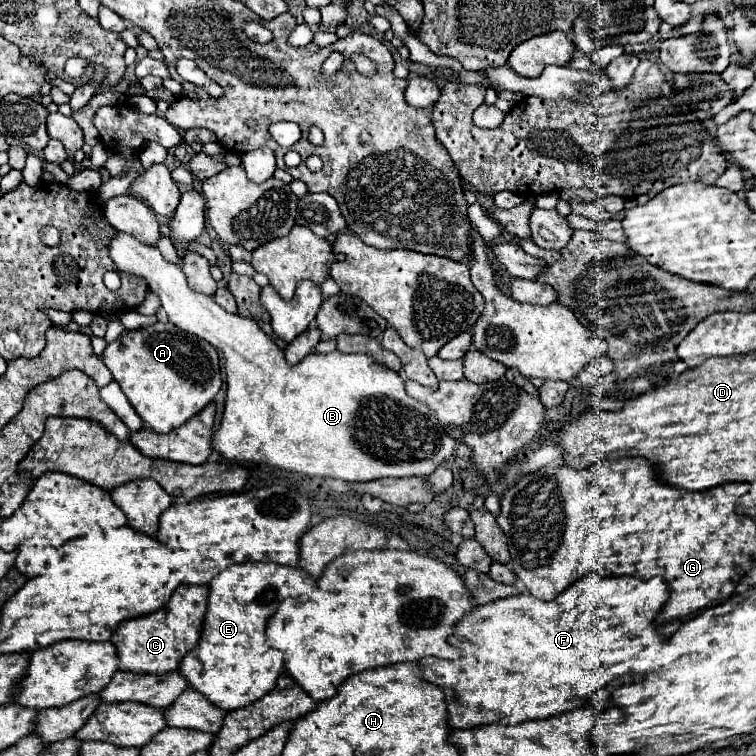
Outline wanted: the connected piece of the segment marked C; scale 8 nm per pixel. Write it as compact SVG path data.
M180 584L174 590L166 608L160 608L148 616L122 622L112 636L112 642L118 648L120 670L146 674L166 674L178 670L182 658L200 642L202 624L208 610L208 594L208 586Z

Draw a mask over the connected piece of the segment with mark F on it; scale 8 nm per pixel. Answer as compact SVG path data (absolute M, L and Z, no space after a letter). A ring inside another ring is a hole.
M588 574L568 586L552 602L542 602L524 592L490 602L486 606L476 606L460 624L454 626L448 638L448 642L457 649L456 658L424 658L420 662L411 663L422 664L420 676L444 690L452 728L472 728L482 724L508 726L582 708L590 704L590 698L596 690L616 690L612 678L624 674L628 680L636 680L640 676L644 664L630 660L634 654L638 654L634 650L662 644L662 636L658 634L656 622L652 620L669 598L668 584L664 580L659 582L660 577L652 576L650 580L642 580L636 576L598 578L598 574Z

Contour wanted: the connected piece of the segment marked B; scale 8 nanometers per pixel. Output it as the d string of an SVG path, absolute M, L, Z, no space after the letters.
M114 232L112 238L108 238L108 254L112 258L112 262L116 264L116 268L120 272L126 272L126 274L132 274L132 276L140 276L146 280L150 292L154 292L160 302L162 302L162 308L166 310L168 318L172 324L176 324L178 328L194 334L194 336L200 336L200 338L206 338L206 342L210 342L212 346L216 346L218 350L222 350L222 354L226 356L226 384L228 384L228 392L226 392L226 404L224 404L224 414L222 414L222 420L220 420L220 426L218 430L212 434L212 448L222 454L226 460L236 460L236 462L254 462L254 464L266 464L266 466L272 466L272 468L282 468L282 470L288 470L288 472L298 472L298 474L306 474L306 476L316 476L316 478L340 478L340 480L346 480L346 482L370 482L370 480L378 480L378 478L388 478L388 476L394 476L394 478L402 478L402 476L430 476L436 466L440 466L448 456L454 456L454 448L458 446L458 442L454 438L450 438L444 428L438 424L438 420L434 418L432 410L410 398L404 390L404 382L402 378L392 372L390 368L384 368L382 364L376 364L370 356L366 354L342 354L342 352L330 352L330 354L316 354L312 352L310 356L306 356L306 360L302 360L300 364L292 366L286 362L284 358L284 352L260 330L260 326L254 322L254 320L248 320L248 318L242 318L238 314L228 314L226 310L222 310L212 296L202 296L198 292L194 292L190 286L188 286L188 280L184 276L184 272L180 270L178 264L172 264L168 262L158 246L150 246L150 244L142 244L138 238L126 234L126 232Z

